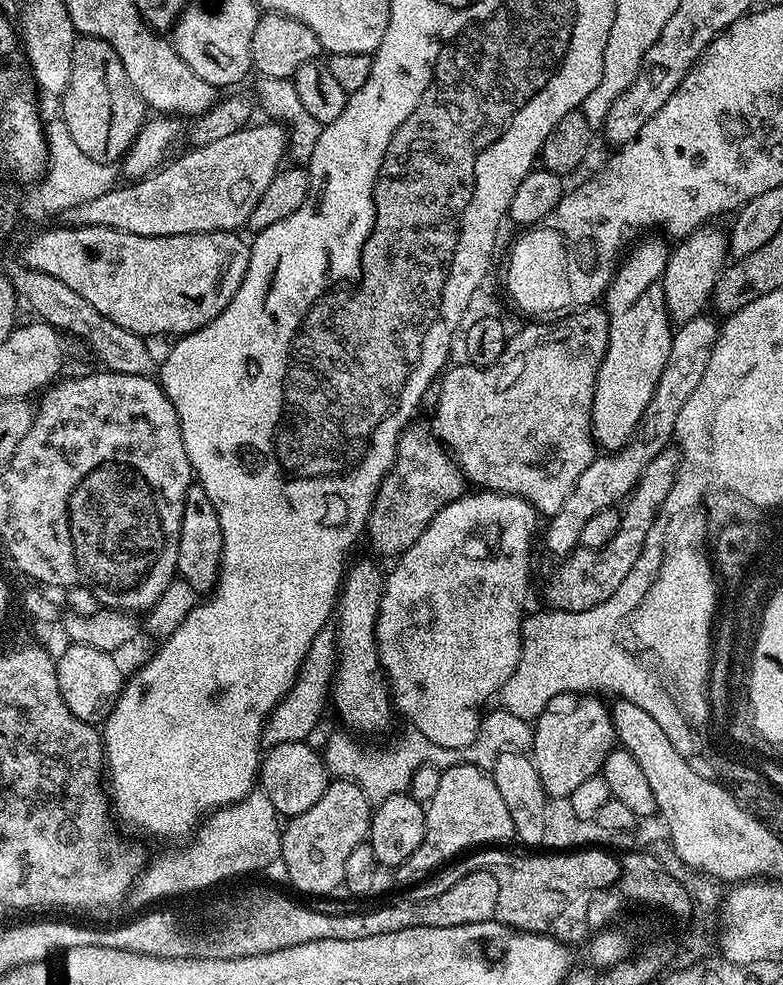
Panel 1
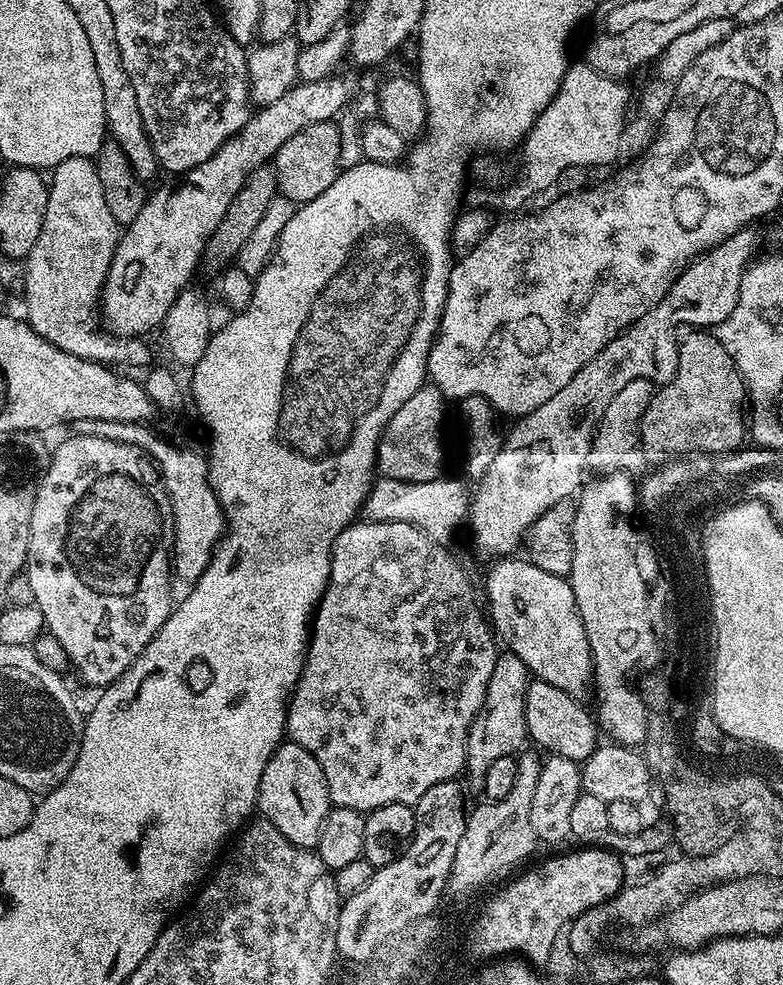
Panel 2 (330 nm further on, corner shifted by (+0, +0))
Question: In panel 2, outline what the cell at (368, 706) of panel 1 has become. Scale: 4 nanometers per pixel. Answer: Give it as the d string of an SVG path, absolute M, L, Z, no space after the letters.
M373 520L353 522L342 530L342 534L338 534L338 538L334 542L328 585L324 591L324 597L321 598L320 604L316 608L316 614L312 618L308 637L308 650L304 654L304 668L300 671L300 677L295 688L292 689L292 695L288 702L286 732L290 737L291 743L302 746L318 762L318 766L322 766L322 774L328 783L328 798L335 807L349 808L350 810L358 810L367 814L373 812L376 808L390 806L391 804L414 806L418 802L418 798L422 798L422 794L426 794L426 790L430 790L430 786L438 786L438 782L456 780L459 777L459 772L463 773L465 771L468 759L468 731L482 706L482 702L486 698L486 686L490 682L490 674L494 674L494 666L498 655L498 649L496 649L496 644L498 648L498 640L490 627L489 621L486 619L485 613L482 611L481 601L480 604L476 601L476 592L472 589L471 578L464 573L463 566L448 551L449 549L445 545L434 542L434 538L430 538L430 534L418 530L418 526L414 526L410 522L374 522Z

